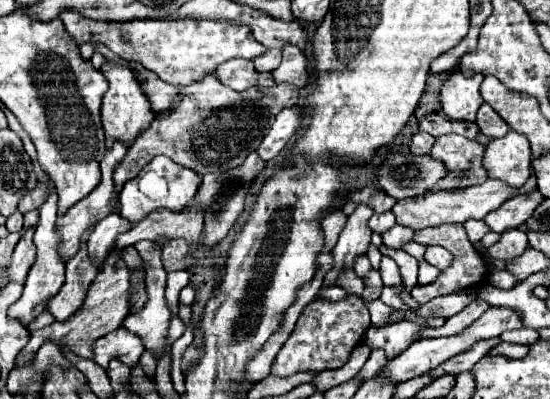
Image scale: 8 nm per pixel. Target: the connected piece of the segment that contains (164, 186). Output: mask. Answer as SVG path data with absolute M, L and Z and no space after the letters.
M155 156L133 180L125 182L123 190L119 192L119 214L127 218L129 222L139 222L147 214L159 208L169 208L169 210L183 210L189 200L197 194L197 188L201 184L201 178L179 164L173 164L173 160L165 156Z

